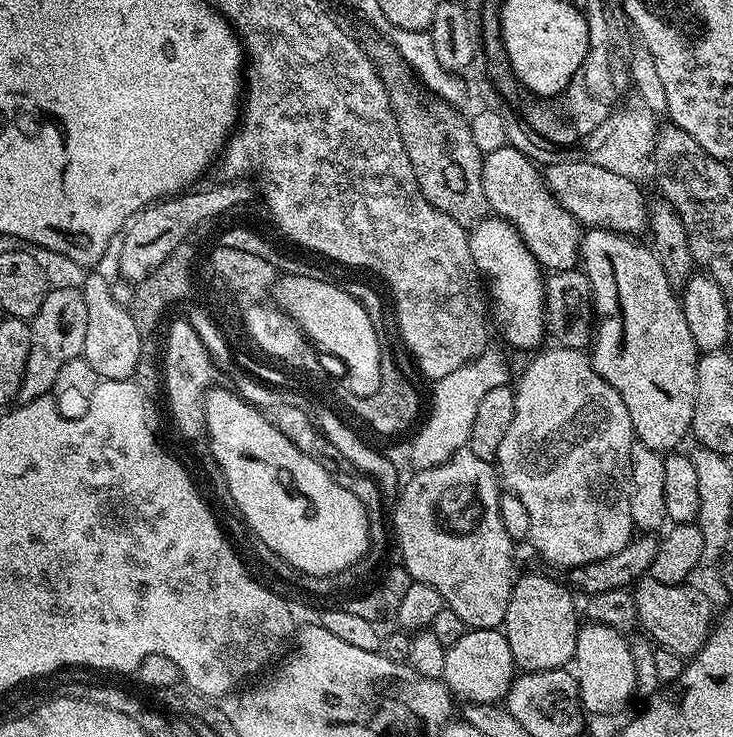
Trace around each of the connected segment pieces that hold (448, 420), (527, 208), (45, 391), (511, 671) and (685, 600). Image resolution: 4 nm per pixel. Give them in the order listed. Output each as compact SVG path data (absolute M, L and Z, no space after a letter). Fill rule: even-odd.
M487 348L481 356L466 366L459 367L453 373L435 381L426 422L414 438L411 437L410 447L406 452L410 462L433 468L446 462L455 452L461 451L467 445L479 403L484 395L497 386L508 384L509 380L508 366L503 354L494 348Z
M505 146L487 153L482 166L482 190L486 190L486 202L489 209L501 220L506 220L514 225L518 234L526 242L526 246L534 258L539 262L541 269L549 273L565 272L571 268L576 268L581 263L580 258L580 238L582 235L582 225L579 220L575 220L571 214L564 209L554 198L554 194L548 188L544 180L541 169L536 169L536 164L524 152L519 152L513 146Z
M53 287L46 294L46 302L42 302L42 310L30 323L32 326L32 345L26 362L26 374L22 378L19 403L34 402L34 398L49 395L58 378L58 370L66 366L66 362L83 357L83 346L86 342L87 308L79 287Z
M474 628L465 630L462 638L454 642L446 650L446 666L442 677L448 691L457 701L469 704L499 704L505 699L513 680L518 675L518 669L514 658L510 654L510 642L506 642L503 631L500 628Z
M649 574L637 580L631 589L634 602L638 606L639 627L659 647L685 658L691 658L702 651L714 627L711 598L702 589L691 588L692 586L688 582L683 584L658 582Z

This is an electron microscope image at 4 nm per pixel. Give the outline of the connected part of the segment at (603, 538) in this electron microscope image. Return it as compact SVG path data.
M551 347L537 351L533 355L537 356L525 366L520 381L514 384L516 393L514 419L506 430L506 438L502 438L502 446L498 446L494 467L500 477L501 485L507 491L514 493L526 505L526 510L530 514L530 534L528 535L530 544L540 551L542 559L549 560L550 563L557 564L565 570L571 570L618 554L618 550L625 548L634 538L634 525L630 518L630 486L628 485L628 459L632 453L634 433L630 422L630 410L626 410L626 402L622 402L622 394L618 394L618 390L614 390L614 386L610 386L610 382L606 382L606 378L602 378L598 370L594 370L589 353L578 348Z

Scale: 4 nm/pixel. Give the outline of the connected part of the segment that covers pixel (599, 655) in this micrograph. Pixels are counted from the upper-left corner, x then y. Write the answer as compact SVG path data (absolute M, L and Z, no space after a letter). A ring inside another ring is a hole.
M581 623L571 667L580 687L580 703L585 713L597 712L604 716L607 712L618 711L628 699L636 696L634 658L630 654L629 637L618 630L610 630L610 626Z

